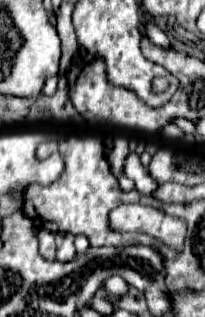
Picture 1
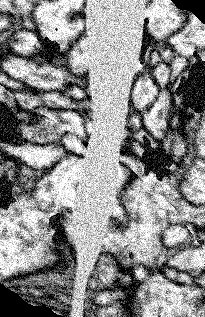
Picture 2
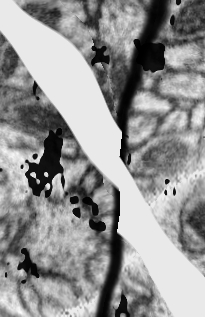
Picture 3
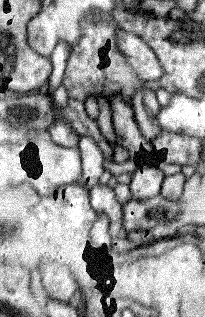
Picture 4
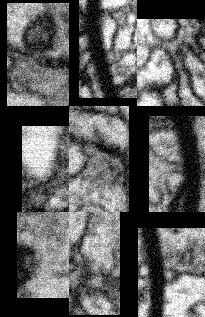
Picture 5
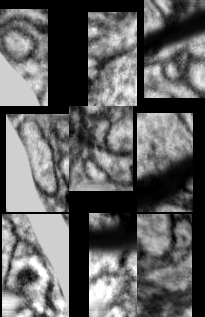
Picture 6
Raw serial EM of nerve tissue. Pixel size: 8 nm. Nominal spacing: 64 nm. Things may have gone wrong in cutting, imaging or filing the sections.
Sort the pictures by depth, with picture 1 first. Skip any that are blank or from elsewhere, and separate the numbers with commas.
1, 3, 4, 2, 5, 6

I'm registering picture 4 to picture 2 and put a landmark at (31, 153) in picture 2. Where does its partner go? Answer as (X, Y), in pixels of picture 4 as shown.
(59, 122)

